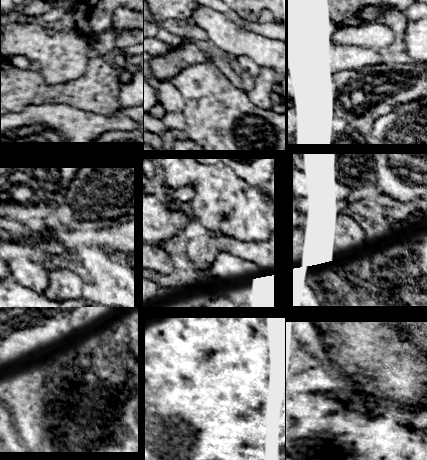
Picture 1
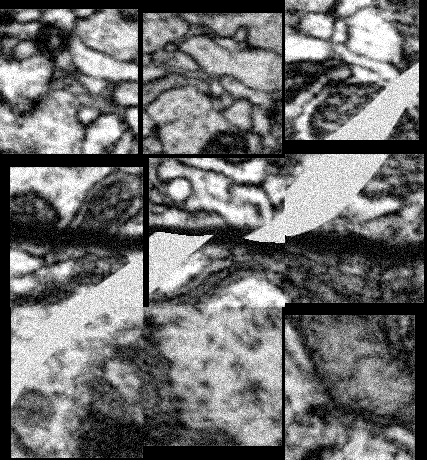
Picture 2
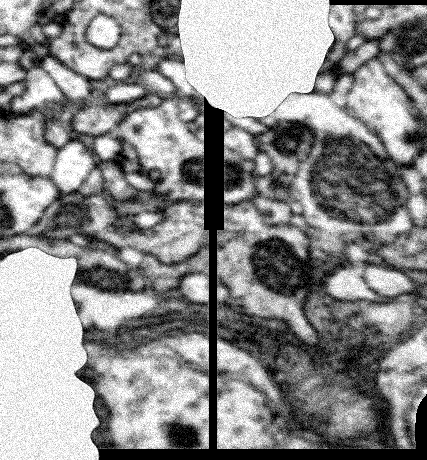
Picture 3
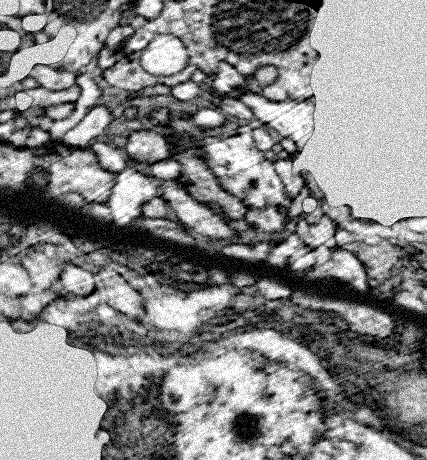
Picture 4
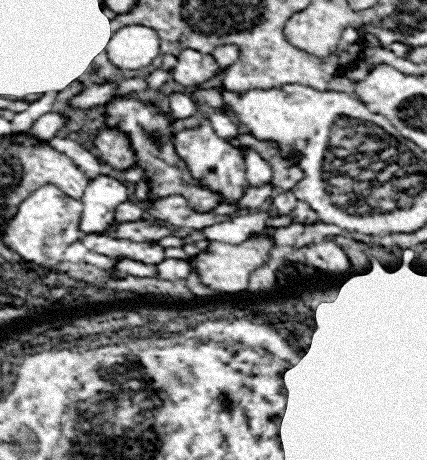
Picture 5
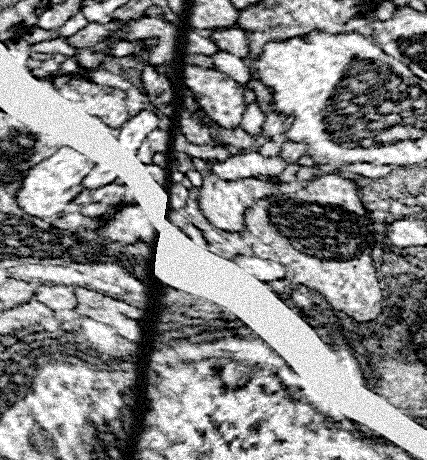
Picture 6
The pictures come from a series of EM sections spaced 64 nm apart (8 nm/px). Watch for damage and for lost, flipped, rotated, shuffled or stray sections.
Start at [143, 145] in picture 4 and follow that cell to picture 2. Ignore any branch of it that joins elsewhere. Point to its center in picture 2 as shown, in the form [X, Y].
[131, 95]

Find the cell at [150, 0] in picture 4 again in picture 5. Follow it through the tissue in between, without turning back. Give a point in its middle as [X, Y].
[120, 2]

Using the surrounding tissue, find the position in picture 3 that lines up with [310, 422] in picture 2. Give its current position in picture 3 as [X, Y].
[273, 440]

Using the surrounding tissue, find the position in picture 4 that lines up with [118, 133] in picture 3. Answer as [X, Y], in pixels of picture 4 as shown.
[184, 155]

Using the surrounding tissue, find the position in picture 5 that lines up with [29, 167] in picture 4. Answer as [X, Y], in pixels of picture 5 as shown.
[1, 157]

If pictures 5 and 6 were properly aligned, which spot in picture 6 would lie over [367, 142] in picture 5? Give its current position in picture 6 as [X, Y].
[380, 79]

